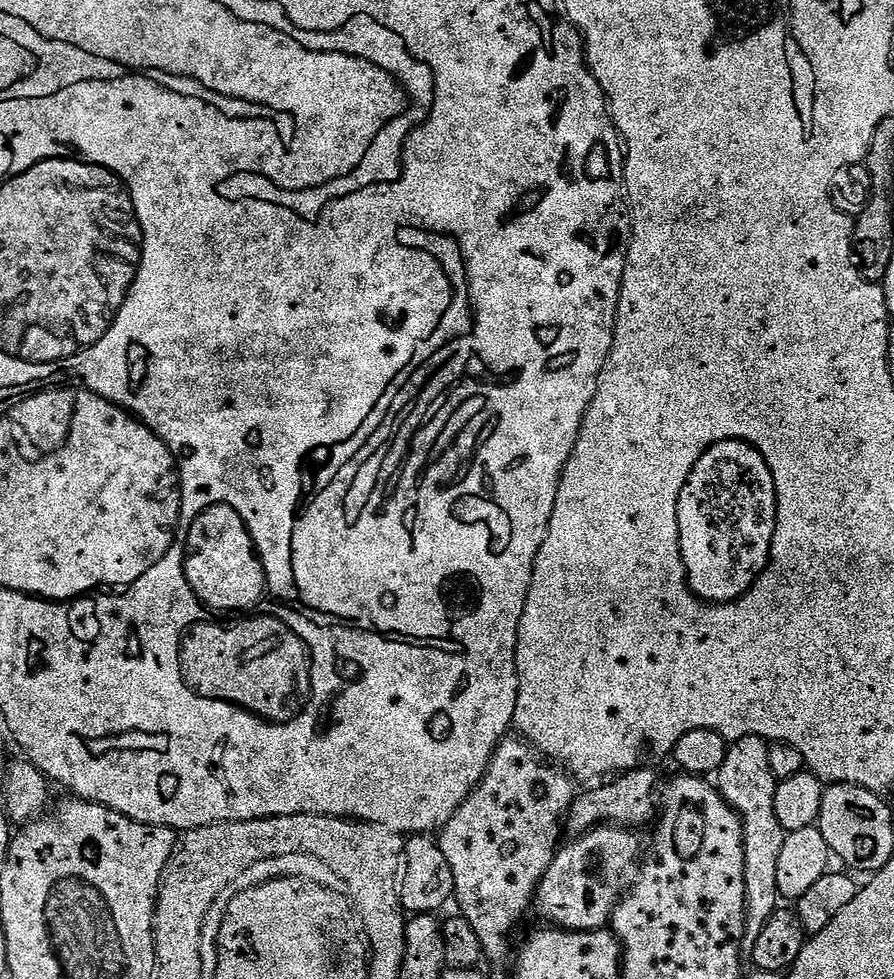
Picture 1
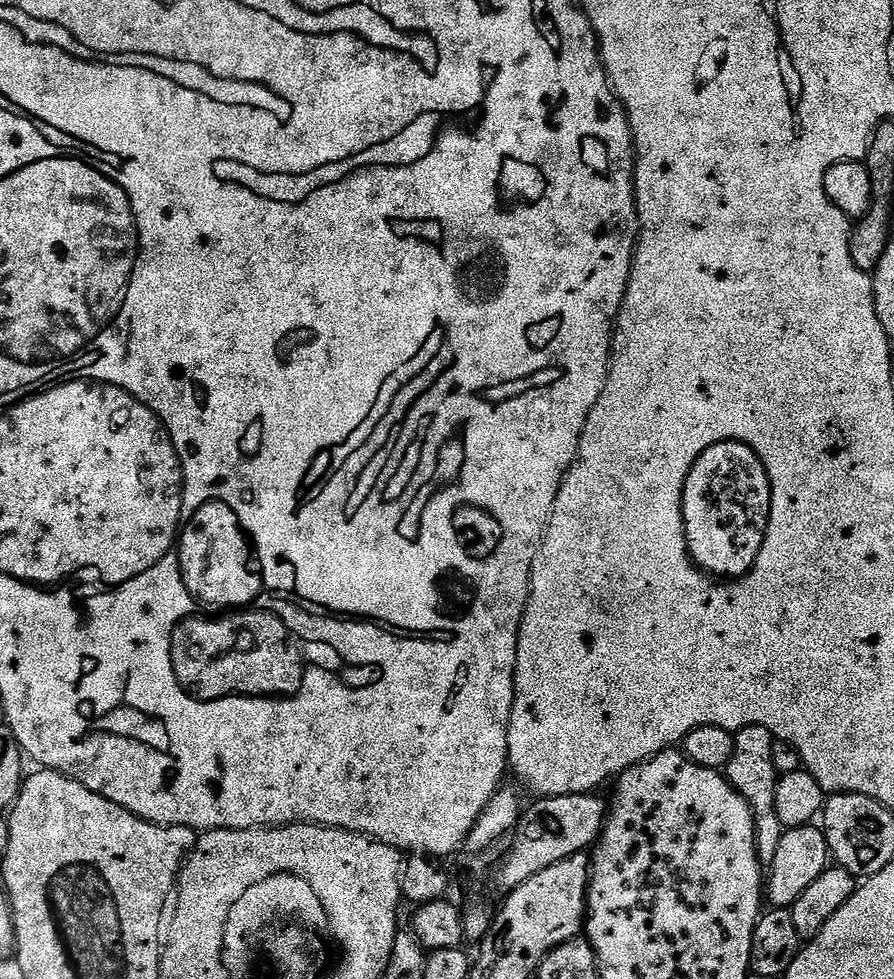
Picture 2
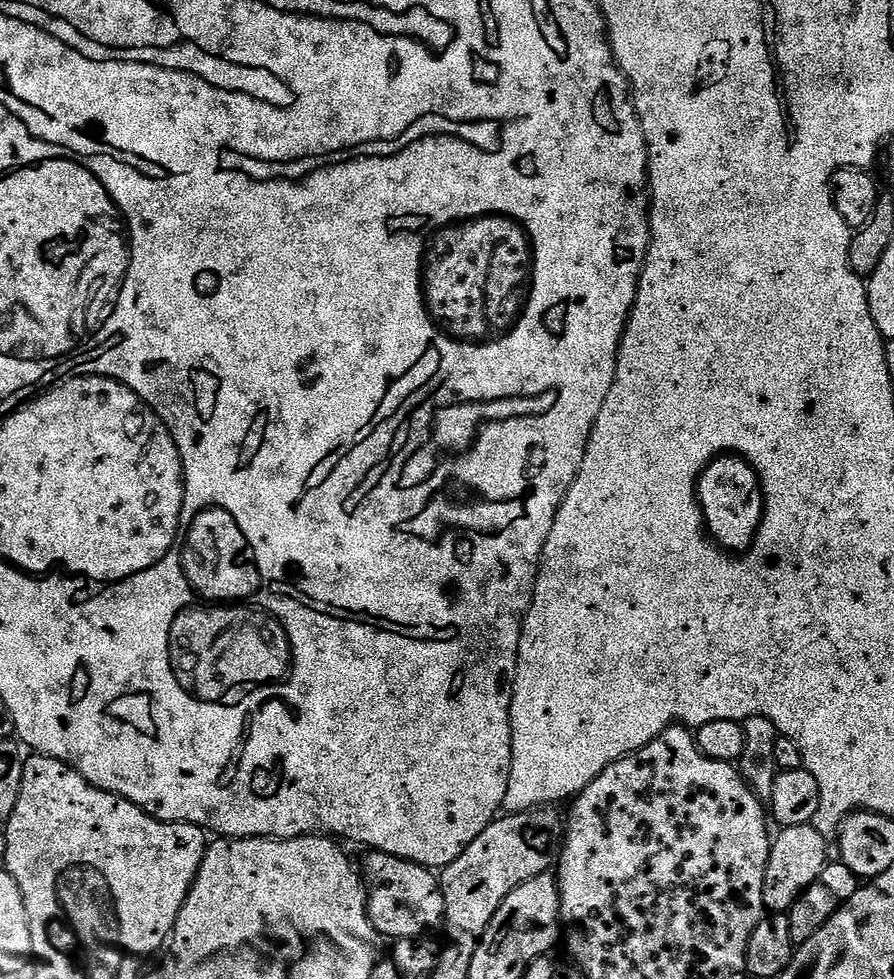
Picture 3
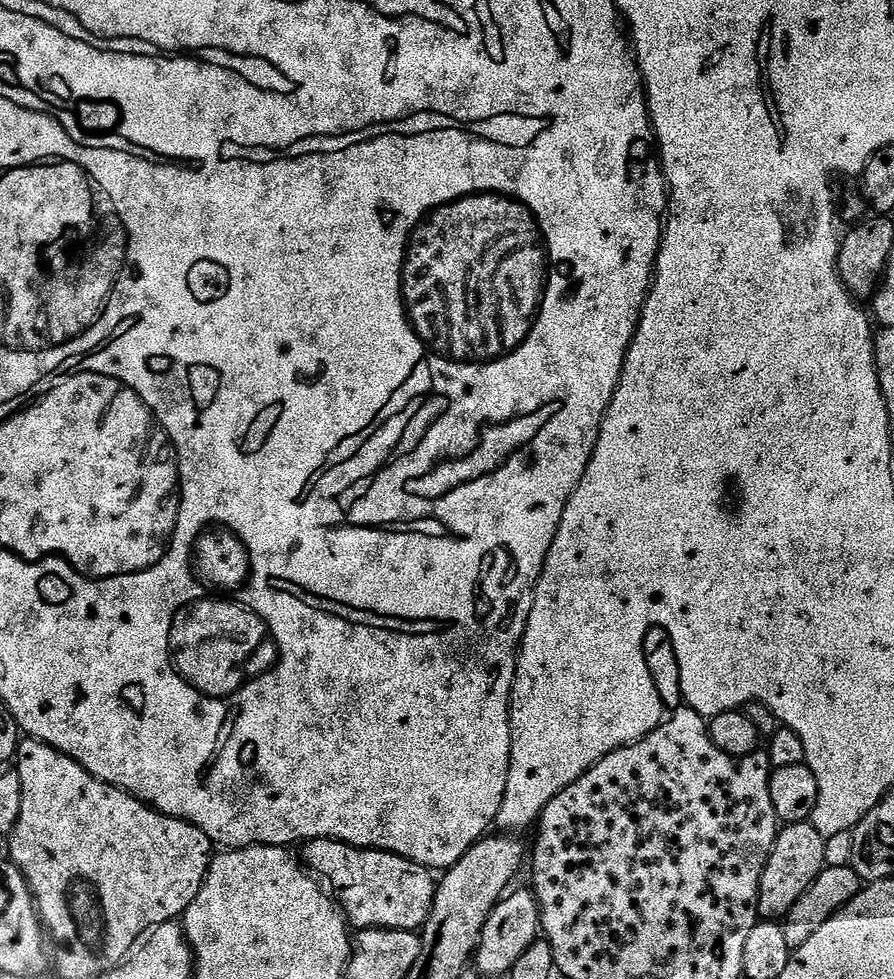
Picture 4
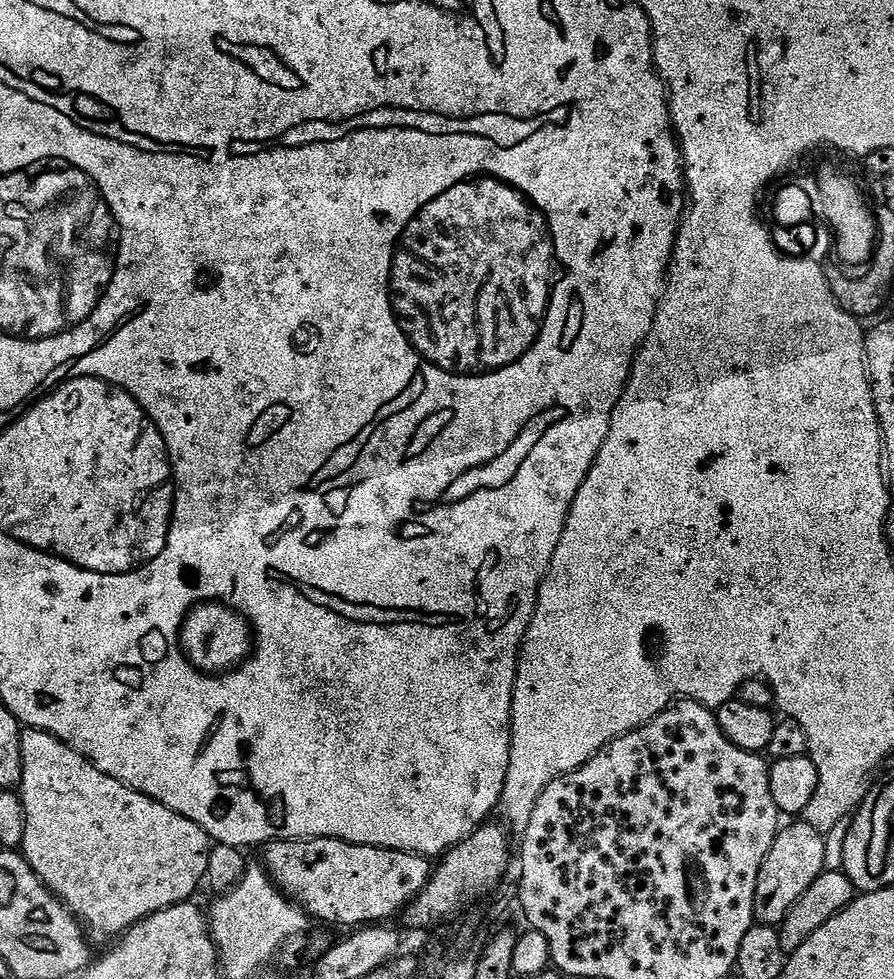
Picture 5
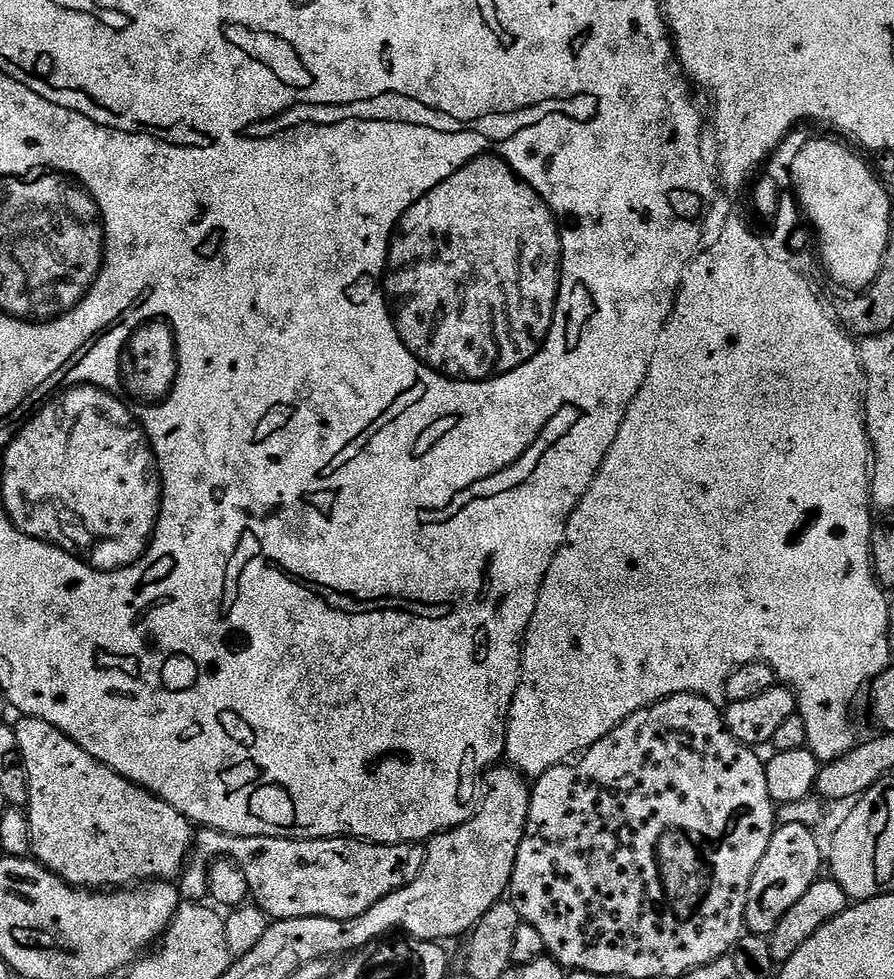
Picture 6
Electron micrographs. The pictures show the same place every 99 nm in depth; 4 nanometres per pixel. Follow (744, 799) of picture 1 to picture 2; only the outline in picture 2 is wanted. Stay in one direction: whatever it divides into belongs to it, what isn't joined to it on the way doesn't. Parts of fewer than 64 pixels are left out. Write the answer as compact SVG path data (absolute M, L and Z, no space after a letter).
M746 726L734 735L734 754L726 769L728 781L746 798L754 814L756 827L756 849L761 865L771 866L774 854L778 854L778 846L782 842L786 829L778 822L778 810L774 810L774 794L778 773L774 766L774 746L777 739L766 730L766 726Z

